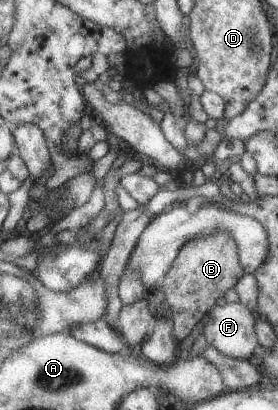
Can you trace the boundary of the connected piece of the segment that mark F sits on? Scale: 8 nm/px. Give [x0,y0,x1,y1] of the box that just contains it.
[202,301,256,360]

